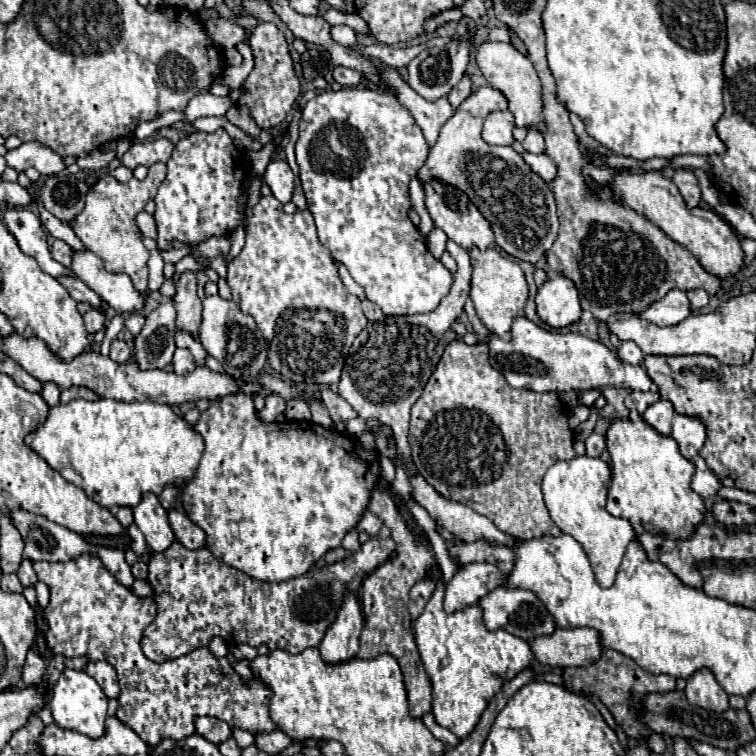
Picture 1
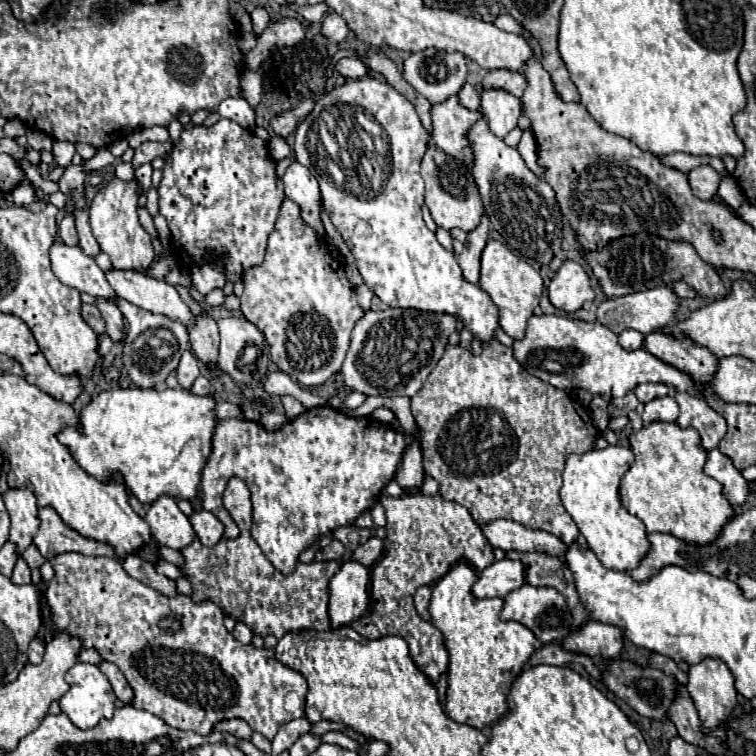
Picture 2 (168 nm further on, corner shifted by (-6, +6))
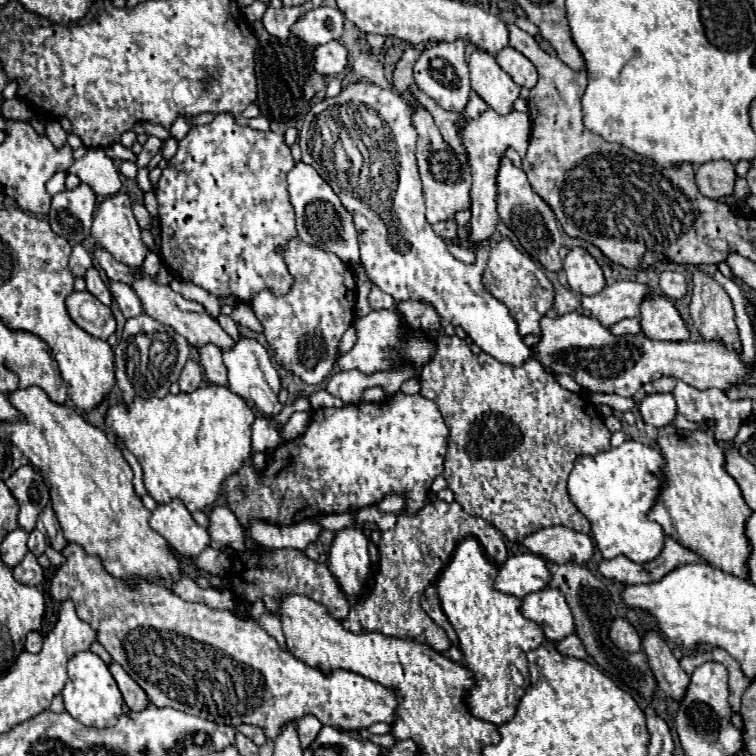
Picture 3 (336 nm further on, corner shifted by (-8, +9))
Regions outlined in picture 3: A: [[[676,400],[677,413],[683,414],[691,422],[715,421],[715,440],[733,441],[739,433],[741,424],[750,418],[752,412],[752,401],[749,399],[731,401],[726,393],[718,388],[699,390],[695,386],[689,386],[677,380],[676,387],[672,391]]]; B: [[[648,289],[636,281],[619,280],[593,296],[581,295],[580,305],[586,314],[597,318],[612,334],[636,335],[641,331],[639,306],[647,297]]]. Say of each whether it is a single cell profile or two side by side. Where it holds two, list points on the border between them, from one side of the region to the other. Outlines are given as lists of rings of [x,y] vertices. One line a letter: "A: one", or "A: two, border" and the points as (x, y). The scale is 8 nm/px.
A: one
B: two, border (638, 317), (620, 319), (610, 328)

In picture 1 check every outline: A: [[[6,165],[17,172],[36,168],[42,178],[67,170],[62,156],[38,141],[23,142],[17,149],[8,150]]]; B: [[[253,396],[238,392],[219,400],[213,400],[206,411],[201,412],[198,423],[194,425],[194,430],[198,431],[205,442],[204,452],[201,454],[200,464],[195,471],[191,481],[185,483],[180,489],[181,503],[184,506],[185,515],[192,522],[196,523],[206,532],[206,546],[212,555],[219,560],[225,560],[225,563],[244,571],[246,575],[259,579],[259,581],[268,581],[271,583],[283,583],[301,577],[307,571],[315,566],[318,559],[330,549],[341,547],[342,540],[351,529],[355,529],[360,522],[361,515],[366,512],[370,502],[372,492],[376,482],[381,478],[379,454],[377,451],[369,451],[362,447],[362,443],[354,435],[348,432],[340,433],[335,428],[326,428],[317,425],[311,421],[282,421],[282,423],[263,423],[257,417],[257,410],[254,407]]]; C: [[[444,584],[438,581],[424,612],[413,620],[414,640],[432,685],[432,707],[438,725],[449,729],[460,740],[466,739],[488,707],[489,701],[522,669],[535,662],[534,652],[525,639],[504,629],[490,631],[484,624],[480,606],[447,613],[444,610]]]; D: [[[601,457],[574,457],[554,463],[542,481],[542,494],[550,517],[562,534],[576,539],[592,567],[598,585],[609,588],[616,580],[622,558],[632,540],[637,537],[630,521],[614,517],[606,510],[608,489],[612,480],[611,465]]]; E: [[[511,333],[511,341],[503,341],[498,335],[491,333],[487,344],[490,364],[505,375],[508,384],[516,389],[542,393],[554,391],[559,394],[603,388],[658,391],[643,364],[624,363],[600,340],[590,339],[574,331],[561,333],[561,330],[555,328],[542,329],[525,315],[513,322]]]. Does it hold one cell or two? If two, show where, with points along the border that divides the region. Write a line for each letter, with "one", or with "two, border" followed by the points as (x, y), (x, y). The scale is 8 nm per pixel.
A: one
B: one
C: one
D: one
E: one

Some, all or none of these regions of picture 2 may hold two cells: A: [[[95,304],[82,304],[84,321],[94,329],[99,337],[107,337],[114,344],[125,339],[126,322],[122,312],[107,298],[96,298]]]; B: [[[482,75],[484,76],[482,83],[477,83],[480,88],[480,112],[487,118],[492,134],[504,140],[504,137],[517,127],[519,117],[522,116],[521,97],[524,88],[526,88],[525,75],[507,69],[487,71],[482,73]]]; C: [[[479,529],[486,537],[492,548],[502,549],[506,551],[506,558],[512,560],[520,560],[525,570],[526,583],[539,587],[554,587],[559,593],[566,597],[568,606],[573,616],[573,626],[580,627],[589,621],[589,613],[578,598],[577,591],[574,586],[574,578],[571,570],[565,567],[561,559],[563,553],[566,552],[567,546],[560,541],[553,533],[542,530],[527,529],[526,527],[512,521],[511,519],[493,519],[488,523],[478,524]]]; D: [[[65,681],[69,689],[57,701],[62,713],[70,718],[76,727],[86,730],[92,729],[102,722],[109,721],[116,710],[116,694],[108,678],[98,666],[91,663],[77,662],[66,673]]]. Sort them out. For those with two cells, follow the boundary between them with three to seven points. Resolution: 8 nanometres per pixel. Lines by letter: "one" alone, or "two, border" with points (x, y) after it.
A: two, border (95, 303), (104, 321), (104, 333), (106, 336)
B: two, border (480, 90), (502, 89), (520, 98)
C: two, border (506, 552), (510, 549), (515, 549), (546, 552), (551, 555), (560, 556)
D: one

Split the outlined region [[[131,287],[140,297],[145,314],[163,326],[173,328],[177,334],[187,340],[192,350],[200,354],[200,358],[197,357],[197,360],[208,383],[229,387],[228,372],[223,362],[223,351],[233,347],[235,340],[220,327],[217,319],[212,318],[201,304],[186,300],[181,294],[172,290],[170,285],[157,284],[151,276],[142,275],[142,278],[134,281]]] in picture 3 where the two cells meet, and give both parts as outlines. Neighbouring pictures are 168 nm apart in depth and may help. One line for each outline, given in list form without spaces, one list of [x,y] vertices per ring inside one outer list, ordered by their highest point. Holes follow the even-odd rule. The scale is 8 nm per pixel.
[[[142,275],[142,278],[134,281],[131,287],[140,297],[145,314],[148,314],[163,326],[173,328],[177,334],[187,340],[192,350],[197,351],[208,344],[214,344],[220,351],[226,351],[233,347],[235,340],[220,327],[217,319],[212,318],[201,304],[186,300],[181,294],[172,290],[170,285],[157,284],[153,277]]]
[[[208,344],[197,350],[197,354],[200,354],[197,360],[208,383],[229,387],[228,372],[223,362],[223,351],[220,351],[214,344]]]

